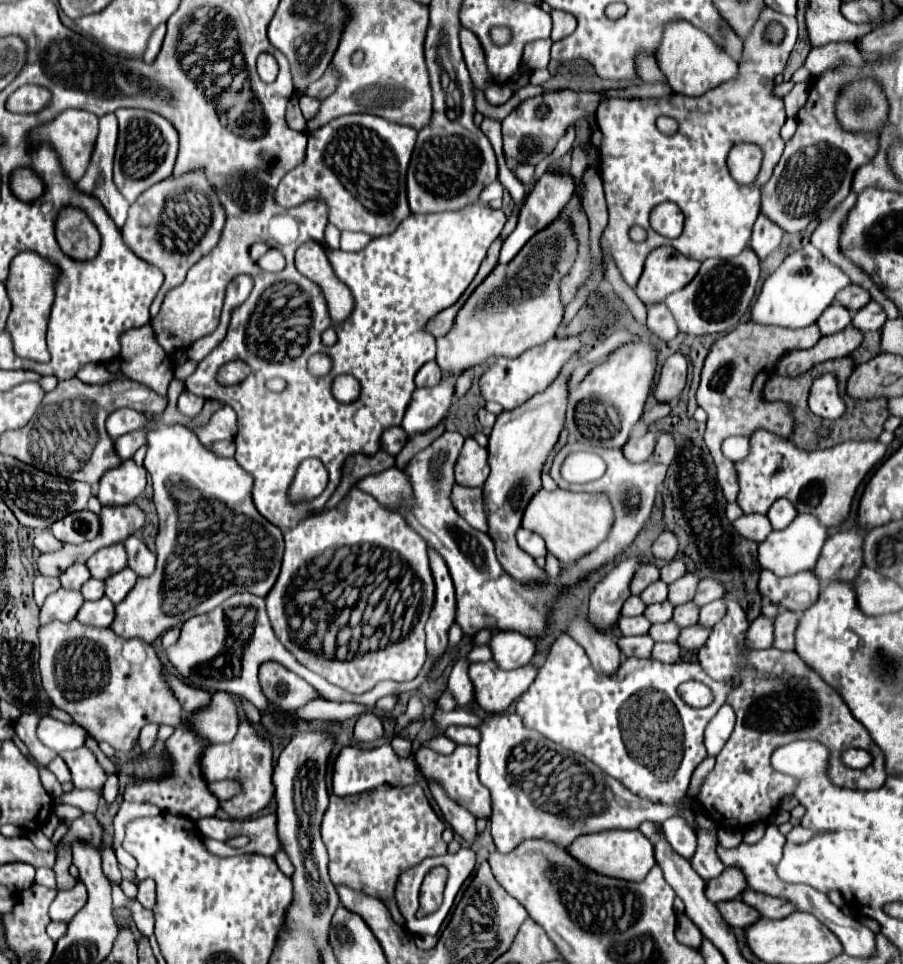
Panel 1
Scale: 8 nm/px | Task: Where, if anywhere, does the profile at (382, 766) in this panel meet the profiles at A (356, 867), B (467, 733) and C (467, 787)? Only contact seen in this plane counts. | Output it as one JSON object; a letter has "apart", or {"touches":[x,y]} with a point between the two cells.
{"A":{"touches":[374,789]},"B":"apart","C":{"touches":[414,765]}}

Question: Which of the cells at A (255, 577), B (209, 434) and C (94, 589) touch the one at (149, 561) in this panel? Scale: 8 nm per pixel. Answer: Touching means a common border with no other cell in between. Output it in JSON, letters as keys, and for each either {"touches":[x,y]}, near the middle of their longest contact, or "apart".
{"A":{"touches":[153,569]},"B":"apart","C":"apart"}

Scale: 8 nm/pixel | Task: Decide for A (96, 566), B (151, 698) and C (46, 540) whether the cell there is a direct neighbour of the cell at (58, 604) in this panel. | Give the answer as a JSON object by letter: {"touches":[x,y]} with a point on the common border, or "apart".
{"A":"apart","B":{"touches":[58,620]},"C":"apart"}

